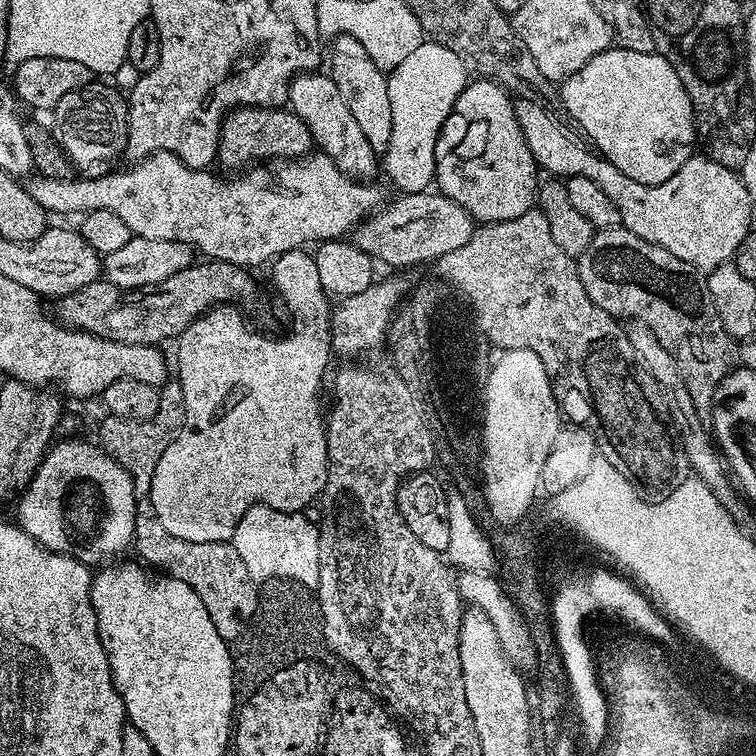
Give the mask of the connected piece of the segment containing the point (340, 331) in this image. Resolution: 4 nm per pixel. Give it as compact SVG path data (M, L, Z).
M392 274L389 280L377 279L362 294L345 296L340 304L331 309L330 327L332 330L332 352L348 358L360 358L363 352L372 352L388 338L389 324L392 323L401 300L409 291L410 284L403 280L403 275Z

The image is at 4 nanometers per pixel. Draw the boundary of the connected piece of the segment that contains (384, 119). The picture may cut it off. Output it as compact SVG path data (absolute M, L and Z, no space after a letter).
M337 36L332 44L332 69L330 75L334 86L342 93L346 101L346 107L354 119L358 121L358 127L362 134L366 134L366 142L378 154L382 154L388 148L390 142L390 94L388 93L388 76L385 69L378 67L370 54L366 54L366 48L360 42L349 36Z

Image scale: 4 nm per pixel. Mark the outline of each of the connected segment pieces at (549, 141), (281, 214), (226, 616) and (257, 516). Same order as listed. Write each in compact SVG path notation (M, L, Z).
M517 99L514 105L522 138L526 138L526 146L530 146L537 169L544 171L545 168L556 178L590 178L590 182L602 186L610 202L618 206L620 222L626 230L654 246L670 250L674 258L682 258L682 262L697 272L707 274L729 263L735 257L742 238L746 238L753 227L754 203L741 177L733 169L709 160L703 154L694 154L682 165L678 174L666 182L634 182L634 178L626 178L618 166L601 156L575 127L564 129L561 121L542 105L522 99Z
M155 152L147 156L144 160L135 161L135 163L128 167L132 168L124 168L121 172L108 172L105 176L94 177L93 180L79 180L79 178L59 180L58 178L40 176L39 178L35 178L36 180L29 179L26 187L29 194L49 214L55 214L55 212L77 212L77 214L83 214L85 212L93 212L94 210L110 210L112 213L118 214L118 218L122 218L122 222L126 222L126 226L130 226L133 236L162 239L167 242L194 246L197 253L205 252L205 257L213 260L225 260L227 264L233 264L245 270L256 270L259 264L264 264L267 260L268 263L275 261L276 257L286 254L295 248L316 246L325 240L338 240L347 237L365 216L377 211L382 204L380 192L375 188L375 183L353 180L352 177L347 176L342 170L338 170L338 166L334 166L334 162L330 157L323 154L308 154L303 158L281 158L275 162L265 163L263 166L252 166L247 170L241 171L239 174L233 175L236 177L229 184L222 177L215 176L215 171L186 166L178 157L169 152Z
M137 503L136 514L133 547L144 558L143 563L189 584L194 594L202 598L202 606L206 606L206 614L210 614L214 630L218 630L224 640L235 642L243 634L244 627L251 620L253 623L258 612L258 587L251 580L250 570L246 570L238 550L234 550L230 542L203 544L199 538L194 542L179 540L167 533L152 515L151 503Z
M249 504L244 508L240 521L244 524L244 532L248 532L248 546L272 546L274 568L268 572L290 574L305 583L318 582L318 546L320 545L320 529L315 523L307 520L304 512L283 512L274 510L265 504Z

